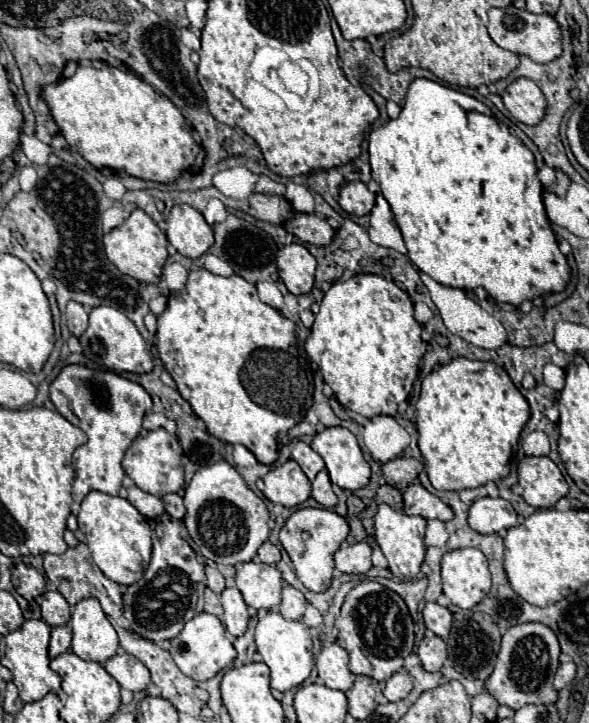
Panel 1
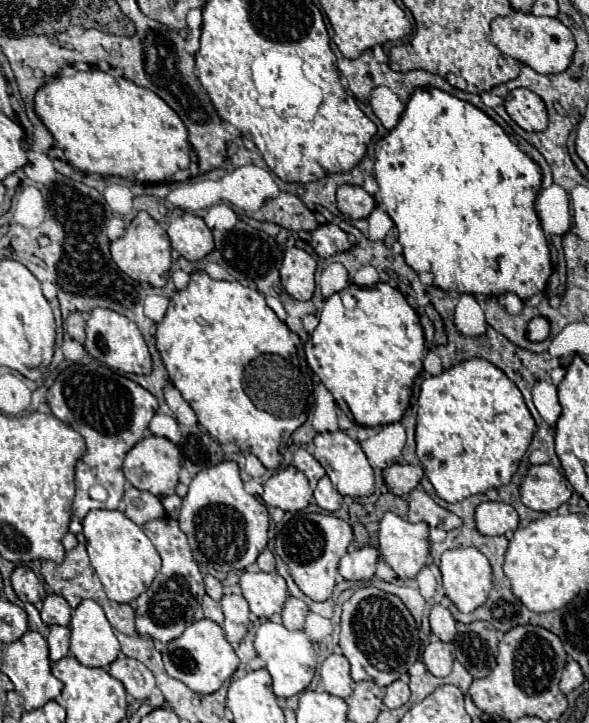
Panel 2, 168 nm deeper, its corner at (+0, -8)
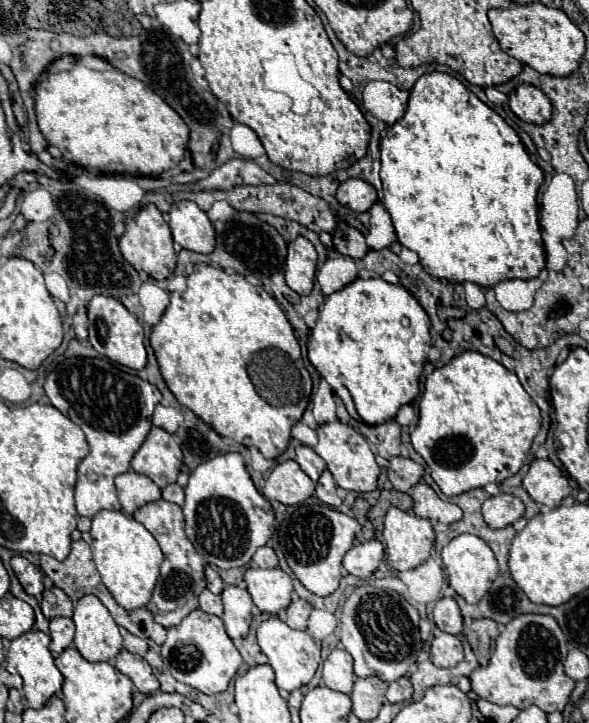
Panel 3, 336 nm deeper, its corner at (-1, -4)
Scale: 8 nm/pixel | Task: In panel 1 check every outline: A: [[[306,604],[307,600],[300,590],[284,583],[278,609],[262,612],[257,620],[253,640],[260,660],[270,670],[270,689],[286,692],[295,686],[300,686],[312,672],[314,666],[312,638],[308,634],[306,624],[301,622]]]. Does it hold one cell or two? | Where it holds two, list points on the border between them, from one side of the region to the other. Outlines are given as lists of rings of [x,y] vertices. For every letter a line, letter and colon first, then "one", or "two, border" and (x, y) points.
A: two, border (277, 609), (286, 619), (300, 621)

